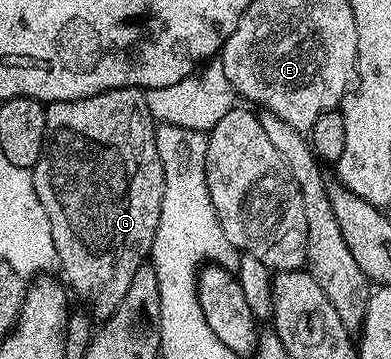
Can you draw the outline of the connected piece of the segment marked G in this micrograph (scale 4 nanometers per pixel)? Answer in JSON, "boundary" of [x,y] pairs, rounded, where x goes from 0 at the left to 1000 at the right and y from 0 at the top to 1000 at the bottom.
{"boundary":[[[292,245],[276,256],[253,256],[246,267],[207,273],[205,279],[133,279],[118,292],[120,306],[120,382],[110,387],[110,426],[92,451],[84,487],[90,496],[90,538],[115,574],[115,596],[125,607],[125,630],[136,652],[141,688],[141,724],[161,755],[159,777],[176,794],[179,811],[192,813],[225,847],[225,861],[243,858],[240,877],[271,886],[294,872],[309,830],[320,830],[320,808],[330,808],[330,786],[340,763],[379,721],[391,663],[402,652],[402,618],[412,607],[412,552],[422,540],[422,496],[412,474],[412,440],[402,429],[396,404],[399,337],[386,331],[381,295],[366,270],[368,248],[361,245]]]}

